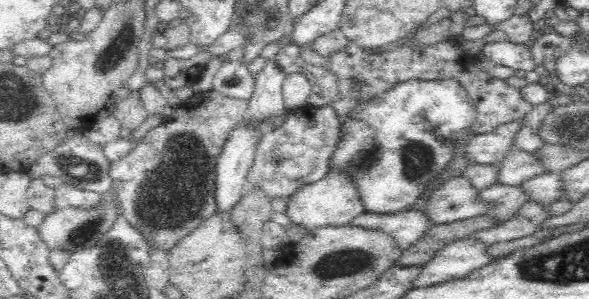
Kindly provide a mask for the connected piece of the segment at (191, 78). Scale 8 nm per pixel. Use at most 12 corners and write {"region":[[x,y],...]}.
{"region":[[213,51],[189,59],[166,56],[163,79],[170,90],[195,85]]}

